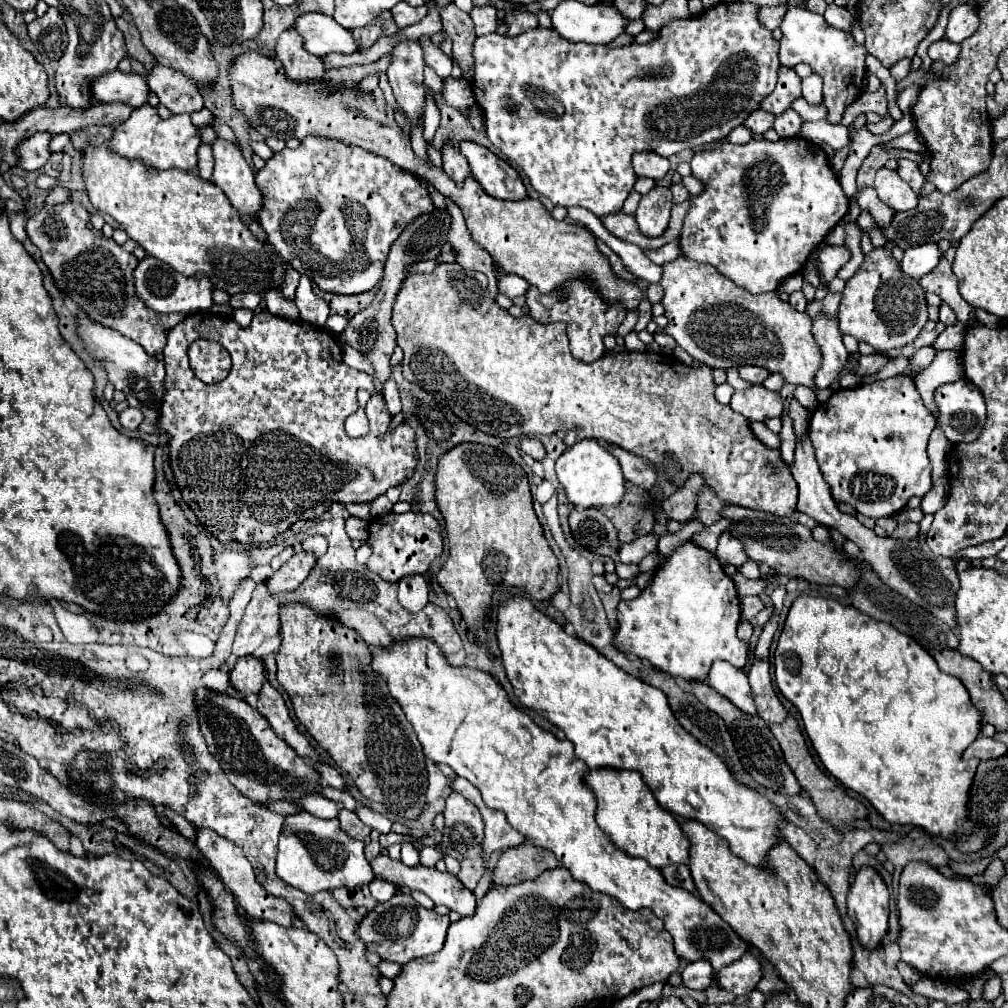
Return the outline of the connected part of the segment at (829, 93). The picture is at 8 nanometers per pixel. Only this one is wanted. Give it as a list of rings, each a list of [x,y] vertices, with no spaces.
[[[788,6],[780,30],[784,38],[780,40],[780,64],[784,66],[796,66],[798,62],[806,62],[812,66],[816,74],[824,78],[824,106],[828,108],[828,122],[838,124],[842,118],[842,112],[848,104],[852,104],[860,94],[864,86],[864,76],[866,76],[866,48],[858,46],[854,36],[832,28],[826,24],[824,16],[814,14],[806,8],[800,6]]]

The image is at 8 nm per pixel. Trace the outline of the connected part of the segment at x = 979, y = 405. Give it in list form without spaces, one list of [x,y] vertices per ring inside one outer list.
[[[964,378],[944,384],[934,390],[934,404],[938,426],[952,444],[978,438],[986,420],[986,404],[974,384]]]

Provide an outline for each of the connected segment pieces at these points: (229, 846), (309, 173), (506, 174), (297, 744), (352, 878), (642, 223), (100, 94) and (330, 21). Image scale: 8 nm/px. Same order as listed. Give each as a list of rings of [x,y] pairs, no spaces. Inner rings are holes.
[[[194,828],[196,830],[196,846],[200,848],[200,852],[204,854],[204,858],[212,864],[212,868],[220,874],[220,880],[224,882],[224,886],[228,890],[232,890],[232,894],[236,896],[236,902],[238,906],[248,912],[254,920],[270,920],[270,922],[276,922],[280,926],[290,926],[292,924],[292,918],[294,918],[294,912],[290,908],[290,904],[286,900],[280,900],[280,898],[274,898],[270,896],[254,878],[254,870],[252,870],[252,864],[248,862],[248,858],[244,856],[244,852],[232,844],[230,840],[224,840],[222,836],[218,836],[216,832],[212,832],[210,828]]]
[[[314,136],[304,138],[296,150],[284,148],[266,160],[266,166],[256,172],[256,186],[262,192],[262,208],[256,218],[268,236],[268,244],[300,274],[306,274],[324,292],[334,294],[372,290],[380,282],[388,250],[404,226],[434,208],[428,190],[390,160],[336,140],[316,140]]]
[[[460,142],[460,152],[468,160],[472,176],[484,188],[486,194],[500,200],[522,200],[526,198],[526,188],[518,176],[518,172],[492,154],[488,148],[476,142]]]
[[[268,680],[264,682],[264,686],[260,690],[260,696],[258,696],[258,712],[266,716],[266,720],[278,732],[278,736],[282,740],[286,740],[302,758],[306,758],[308,762],[312,762],[312,760],[322,762],[320,756],[316,754],[316,750],[306,740],[306,736],[302,736],[298,732],[294,720],[288,714],[288,708],[286,708],[282,696],[272,688],[272,684]]]
[[[298,812],[284,818],[278,858],[276,858],[276,874],[290,886],[304,890],[308,894],[316,894],[322,890],[334,888],[354,888],[358,884],[370,884],[374,880],[372,868],[362,852],[362,842],[352,840],[346,832],[340,830],[338,820],[322,820],[308,812]]]
[[[654,186],[648,194],[642,196],[640,206],[636,210],[636,222],[644,236],[660,236],[670,218],[672,208],[672,192],[666,186]]]
[[[120,70],[108,72],[92,84],[92,96],[100,102],[120,102],[132,108],[148,104],[148,84],[140,74],[122,74]]]
[[[306,12],[296,18],[292,26],[304,40],[304,48],[310,54],[326,56],[330,52],[342,52],[352,54],[358,50],[356,38],[342,28],[332,16],[318,14],[318,12]]]

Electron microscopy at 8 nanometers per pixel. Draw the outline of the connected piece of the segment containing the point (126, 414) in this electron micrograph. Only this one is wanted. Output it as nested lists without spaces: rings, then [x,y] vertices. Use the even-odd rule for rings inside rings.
[[[128,408],[120,414],[120,424],[126,428],[126,430],[136,430],[142,422],[142,412],[136,410],[136,408]]]

